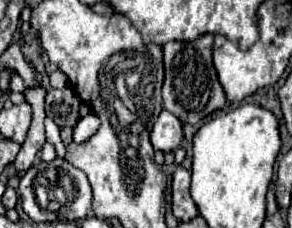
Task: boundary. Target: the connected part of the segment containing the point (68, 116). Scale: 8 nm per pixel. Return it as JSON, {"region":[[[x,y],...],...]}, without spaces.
{"region":[[[70,86],[46,92],[46,116],[50,116],[56,122],[56,126],[76,128],[78,108],[80,108],[80,98]]]}

